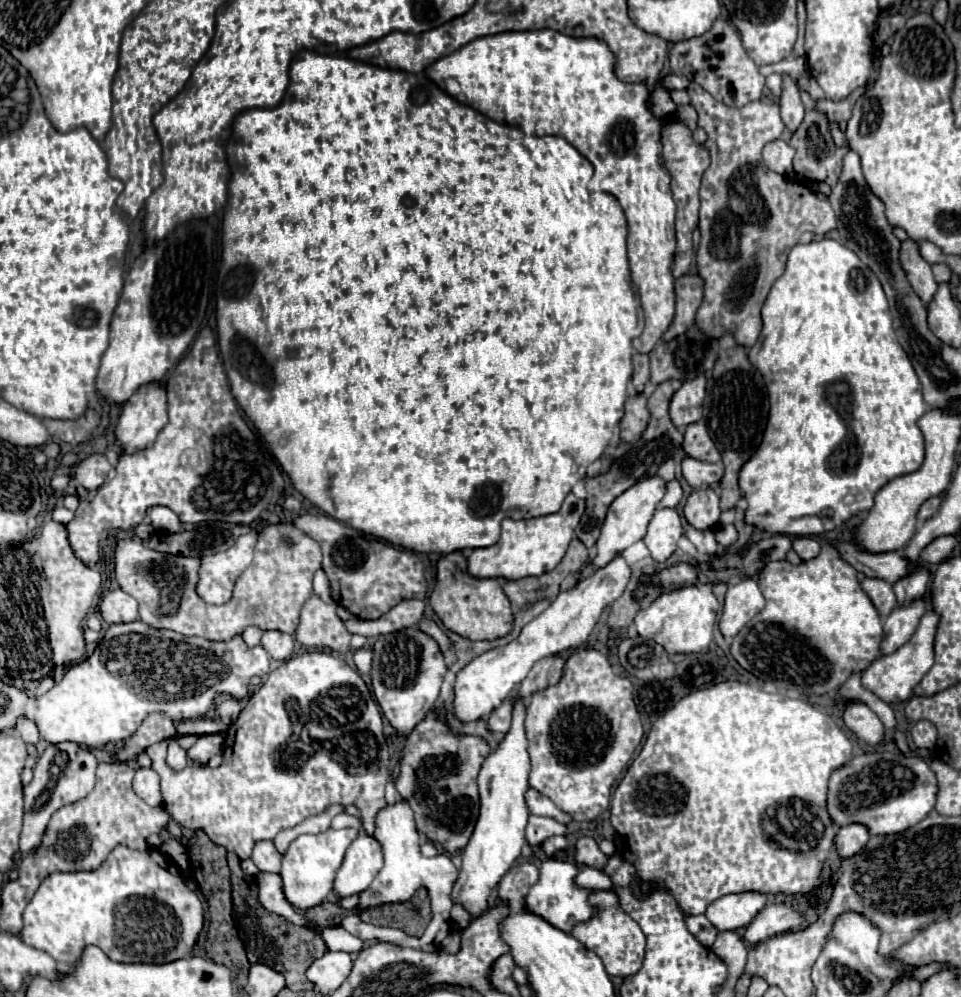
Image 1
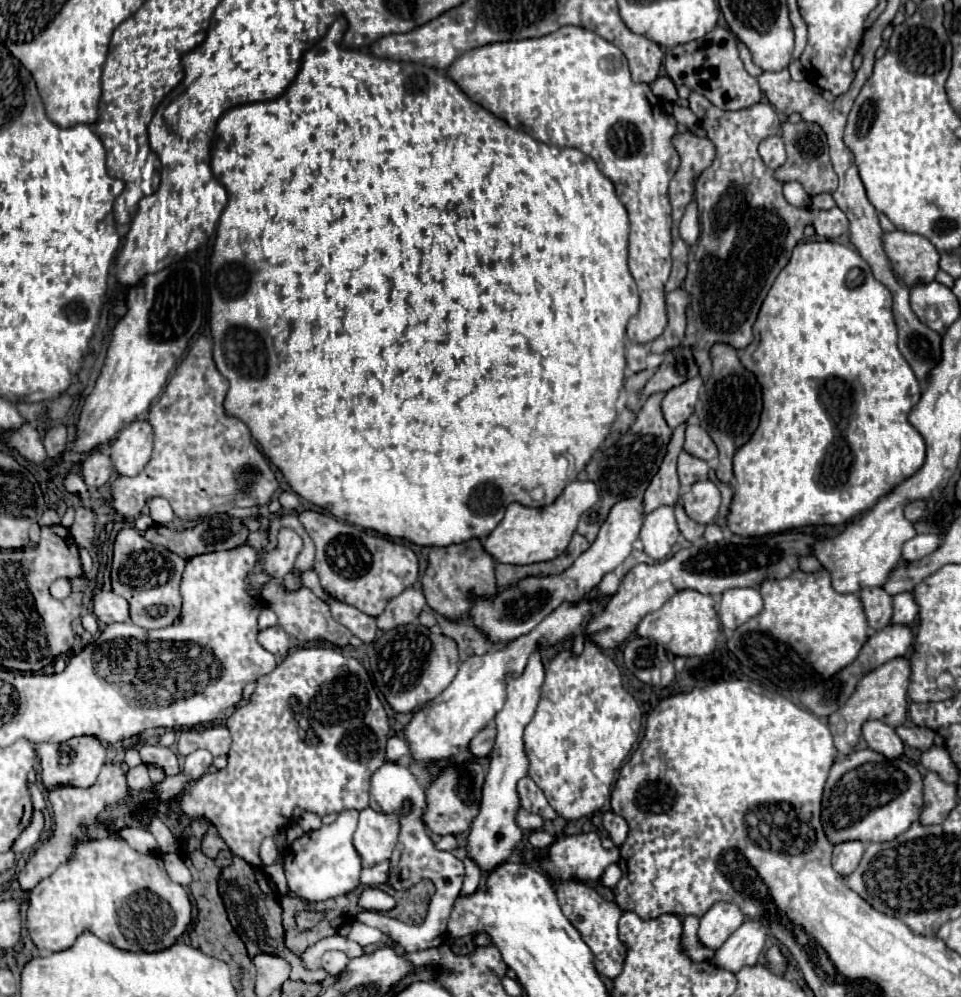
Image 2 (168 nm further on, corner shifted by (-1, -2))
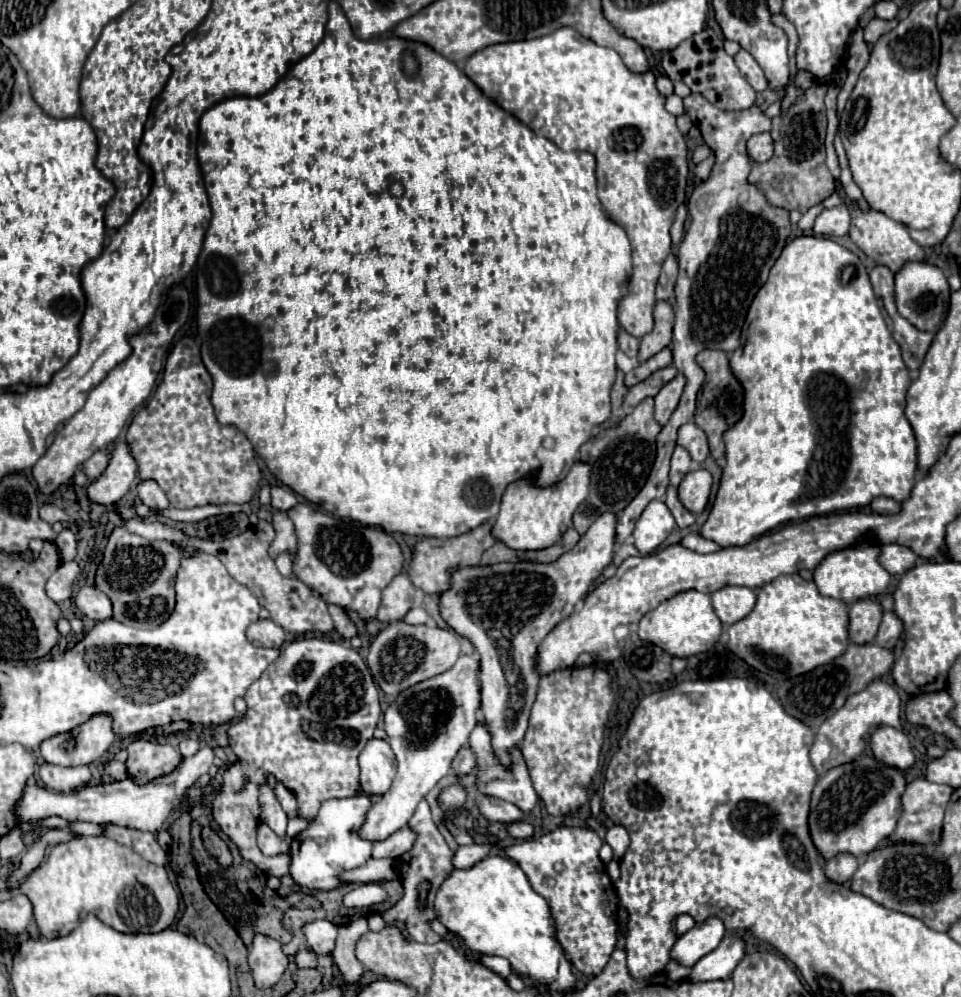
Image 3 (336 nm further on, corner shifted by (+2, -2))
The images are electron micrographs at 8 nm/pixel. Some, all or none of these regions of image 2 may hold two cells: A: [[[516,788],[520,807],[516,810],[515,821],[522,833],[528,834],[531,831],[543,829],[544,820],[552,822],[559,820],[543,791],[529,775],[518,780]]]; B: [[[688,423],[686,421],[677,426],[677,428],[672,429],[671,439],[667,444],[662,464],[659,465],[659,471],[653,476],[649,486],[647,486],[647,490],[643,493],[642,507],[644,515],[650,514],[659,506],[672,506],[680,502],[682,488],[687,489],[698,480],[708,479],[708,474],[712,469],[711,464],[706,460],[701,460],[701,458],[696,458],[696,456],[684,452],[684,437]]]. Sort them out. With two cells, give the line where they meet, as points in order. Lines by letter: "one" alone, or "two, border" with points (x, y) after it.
A: two, border (520, 807), (522, 806), (544, 819)
B: two, border (683, 451), (677, 456), (676, 460), (676, 473), (681, 488)

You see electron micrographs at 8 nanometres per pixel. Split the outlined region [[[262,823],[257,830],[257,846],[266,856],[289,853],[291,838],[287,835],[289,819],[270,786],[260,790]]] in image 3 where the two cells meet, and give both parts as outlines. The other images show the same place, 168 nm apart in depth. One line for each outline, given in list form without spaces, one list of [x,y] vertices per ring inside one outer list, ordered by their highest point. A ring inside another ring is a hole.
[[[262,786],[259,800],[262,805],[262,823],[268,825],[279,838],[285,838],[289,819],[282,806],[280,806],[274,790],[270,786]]]
[[[261,823],[257,830],[257,846],[266,856],[289,853],[291,838],[279,838],[268,825]]]

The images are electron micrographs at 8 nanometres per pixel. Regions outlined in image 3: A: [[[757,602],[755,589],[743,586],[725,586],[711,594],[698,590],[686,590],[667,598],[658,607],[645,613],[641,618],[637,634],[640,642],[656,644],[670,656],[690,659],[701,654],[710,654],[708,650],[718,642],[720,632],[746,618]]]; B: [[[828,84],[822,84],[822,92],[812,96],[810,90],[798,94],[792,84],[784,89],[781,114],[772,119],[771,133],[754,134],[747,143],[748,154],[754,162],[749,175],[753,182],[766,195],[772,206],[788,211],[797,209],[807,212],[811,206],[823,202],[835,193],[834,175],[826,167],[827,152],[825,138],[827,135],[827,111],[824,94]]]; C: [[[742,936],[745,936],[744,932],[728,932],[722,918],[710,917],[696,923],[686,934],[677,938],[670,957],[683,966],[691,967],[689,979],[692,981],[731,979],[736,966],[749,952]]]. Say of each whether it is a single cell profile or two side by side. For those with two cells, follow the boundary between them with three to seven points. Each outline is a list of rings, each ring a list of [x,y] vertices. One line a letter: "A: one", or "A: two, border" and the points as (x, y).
A: two, border (711, 595), (711, 603), (715, 615), (724, 629)
B: two, border (771, 133), (773, 153), (766, 162)
C: two, border (727, 931), (716, 947), (690, 966)

